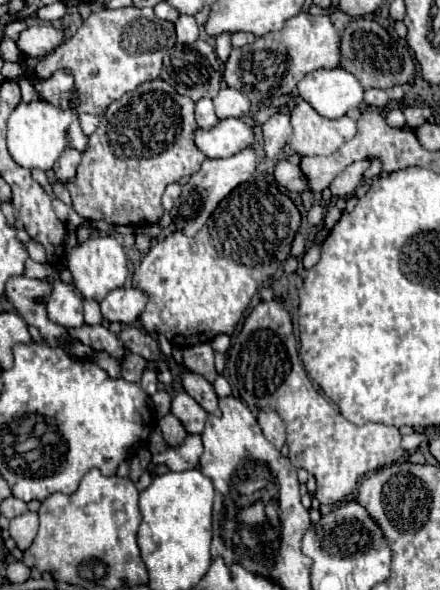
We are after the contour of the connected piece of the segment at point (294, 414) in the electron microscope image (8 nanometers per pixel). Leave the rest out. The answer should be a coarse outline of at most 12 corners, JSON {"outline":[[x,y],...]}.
{"outline":[[258,303],[228,349],[248,407],[284,419],[290,461],[334,505],[400,461],[314,389],[292,319]]}

